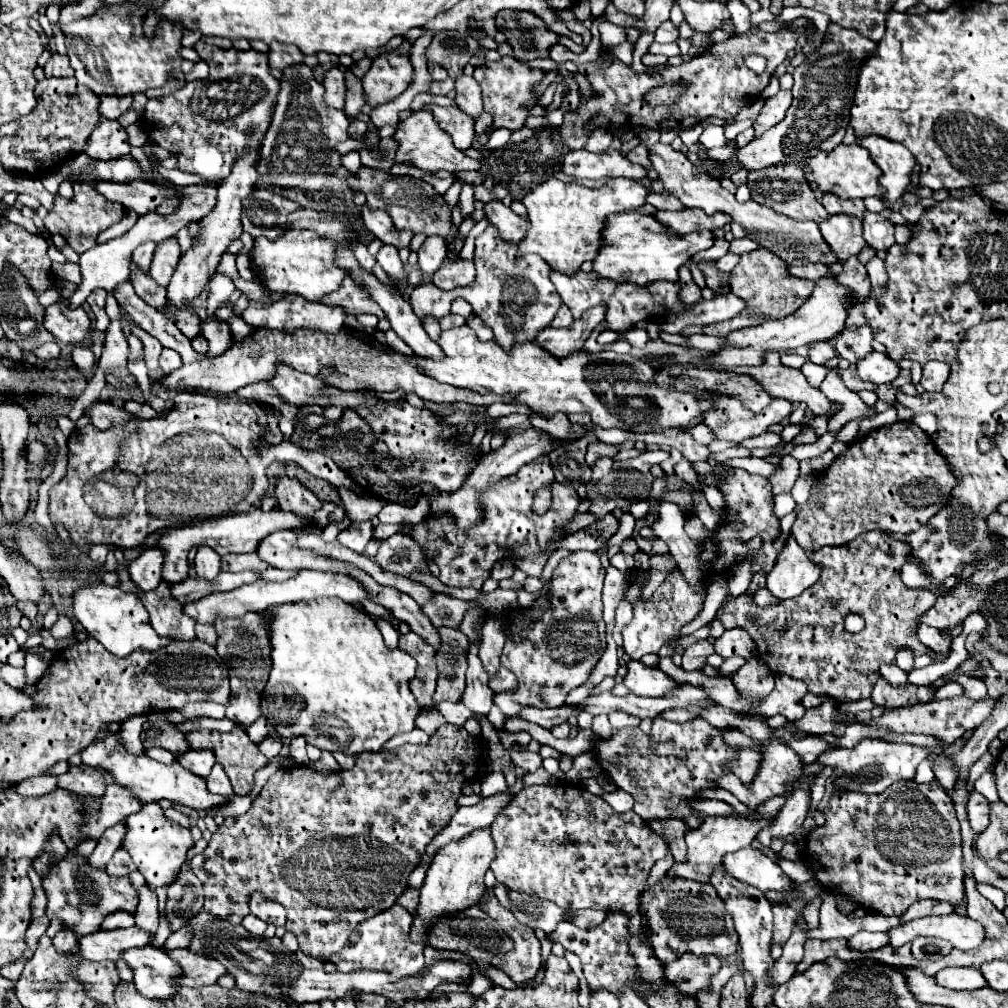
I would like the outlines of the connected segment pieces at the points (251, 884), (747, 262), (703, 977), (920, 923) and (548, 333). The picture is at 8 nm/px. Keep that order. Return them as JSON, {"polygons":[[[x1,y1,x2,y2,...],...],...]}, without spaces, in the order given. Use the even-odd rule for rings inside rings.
{"polygons":[[[445,724,437,730,435,736,431,736,427,746,415,746,415,744,405,744,397,750,381,750,381,752,365,752,359,754,355,760,355,766,351,770,339,770,339,772,315,772,311,768,305,766,295,766,295,768,283,768,277,770,269,780,269,792,267,796,257,796,251,802,249,812,245,812,243,816,233,816,233,818,225,818,225,822,217,828,217,832,213,834,213,838,209,840,207,848,193,856,193,860,189,862,191,872,203,882,203,890,205,890,205,904,203,910,219,920,227,920,231,924,241,924,241,920,249,914,249,898,253,892,261,892,267,900,275,900,279,902,285,910,287,910,287,932,293,932,299,948,303,954,321,958,323,962,327,962,329,954,339,952,345,942,349,940,349,934,355,930,355,926,359,922,363,922,365,918,371,918,373,914,379,914,381,910,387,910,389,906,393,906,399,898,399,894,407,888,407,878,411,874,411,870,417,866,417,862,421,862,421,854,425,854,425,846,433,840,433,836,437,834,437,830,441,830,441,826,445,826,445,822,449,822,449,818,457,812,457,796,461,794,461,786,467,780,473,780,479,776,479,772,485,766,485,756,483,756,483,742,481,738,471,736,465,728,457,728,453,724]],[[757,248,753,252,741,254,737,266,731,272,729,278,731,284,731,292,737,294,741,300,745,300,745,314,737,314,737,318,731,318,729,322,717,322,717,324,709,324,703,328,703,334,711,334,711,336,727,336,729,332,735,332,739,328,749,328,755,326,755,314,767,318,785,318,789,314,793,314,813,292,815,282,805,282,799,278,793,278,787,270,787,264,775,256,773,252,765,250,765,248]],[[683,954,667,968,667,976,671,982,679,986,679,990,687,996,695,996,697,990,709,986,709,978,721,968,721,960,713,956,695,956]],[[947,914,947,916,927,916,917,918,909,924,901,924,887,932,891,936,891,946,903,946,915,936,933,936,941,940,949,940,955,950,971,952,979,948,985,940,985,928,971,920,967,914]],[[593,306,593,310,587,310,579,320,575,320,567,328,541,330,541,334,535,338,535,342,541,344,541,348,551,352,553,356,565,358,565,356,577,352,585,344,585,340,593,332,593,328,603,320,605,320,605,306]]]}

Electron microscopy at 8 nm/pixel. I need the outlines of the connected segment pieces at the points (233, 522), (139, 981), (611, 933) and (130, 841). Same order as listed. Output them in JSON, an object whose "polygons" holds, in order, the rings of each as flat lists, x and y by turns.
{"polygons":[[[253,510,253,512,245,512,245,514,229,514,229,516,221,516,221,518,211,518,205,522,199,522,195,526,181,526,181,528,173,528,171,532,163,534,155,546,159,546,165,552,165,562,163,562,163,578,169,582,183,582,185,578,189,578,189,562,187,562,187,554,193,546,201,546,207,544,211,546,215,552,219,552,219,556,225,554,249,554,249,552,257,552,257,546,261,540,265,540,269,534,277,532,277,530,293,530,293,528,309,528,313,526,313,522,309,522,309,518,297,518,297,514,287,514,283,510,271,510,271,512,263,512,263,510]],[[153,946,131,948,123,954,123,960,133,968,135,988,145,998,169,1000,181,988,175,982,181,978,181,968,163,950]],[[607,914,605,922,593,930,579,930,571,922,561,922,549,938,553,942,559,942,565,950,575,952,583,962,583,974,591,988,607,988,609,992,619,992,621,986,633,986,633,956,629,954,629,932,627,932,627,914]],[[157,802,145,804,137,814,125,818,125,824,127,824,127,838,123,840,121,848,125,848,131,854,137,870,145,876,147,884,153,888,173,884,185,868,187,852,195,846,191,832,179,826,177,822,167,820]]]}

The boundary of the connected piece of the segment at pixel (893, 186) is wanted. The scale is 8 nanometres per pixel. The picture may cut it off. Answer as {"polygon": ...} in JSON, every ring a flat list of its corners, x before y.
{"polygon":[[865,136,859,140,859,144,869,150,873,162,883,172,879,178,881,186,887,190,883,194,883,200,887,200,889,204,899,202,899,198,907,190,907,184,911,182,911,172,915,166,913,154,899,142,883,136]]}

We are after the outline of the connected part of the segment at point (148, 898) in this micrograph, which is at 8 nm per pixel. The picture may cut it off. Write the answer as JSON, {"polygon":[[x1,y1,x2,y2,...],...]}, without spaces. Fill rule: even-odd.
{"polygon":[[141,886,139,888,139,906,135,912,135,924,151,934,157,932,159,928,159,906,157,906,157,892]]}

